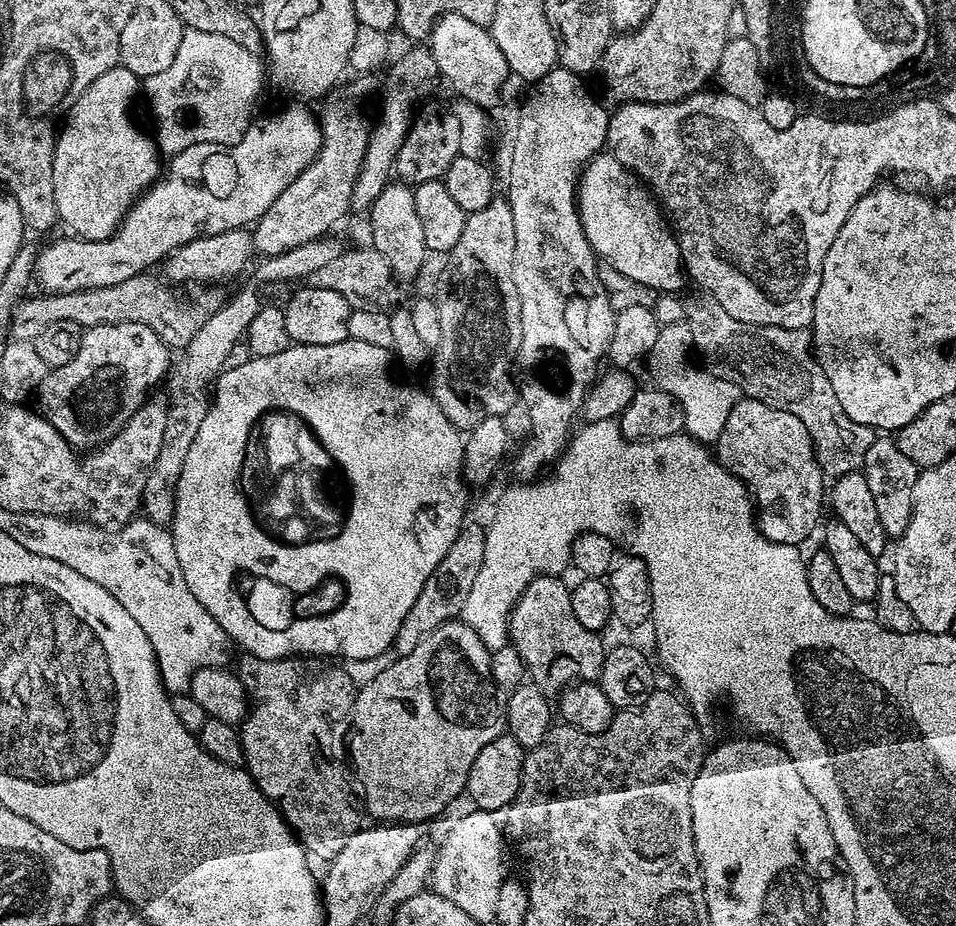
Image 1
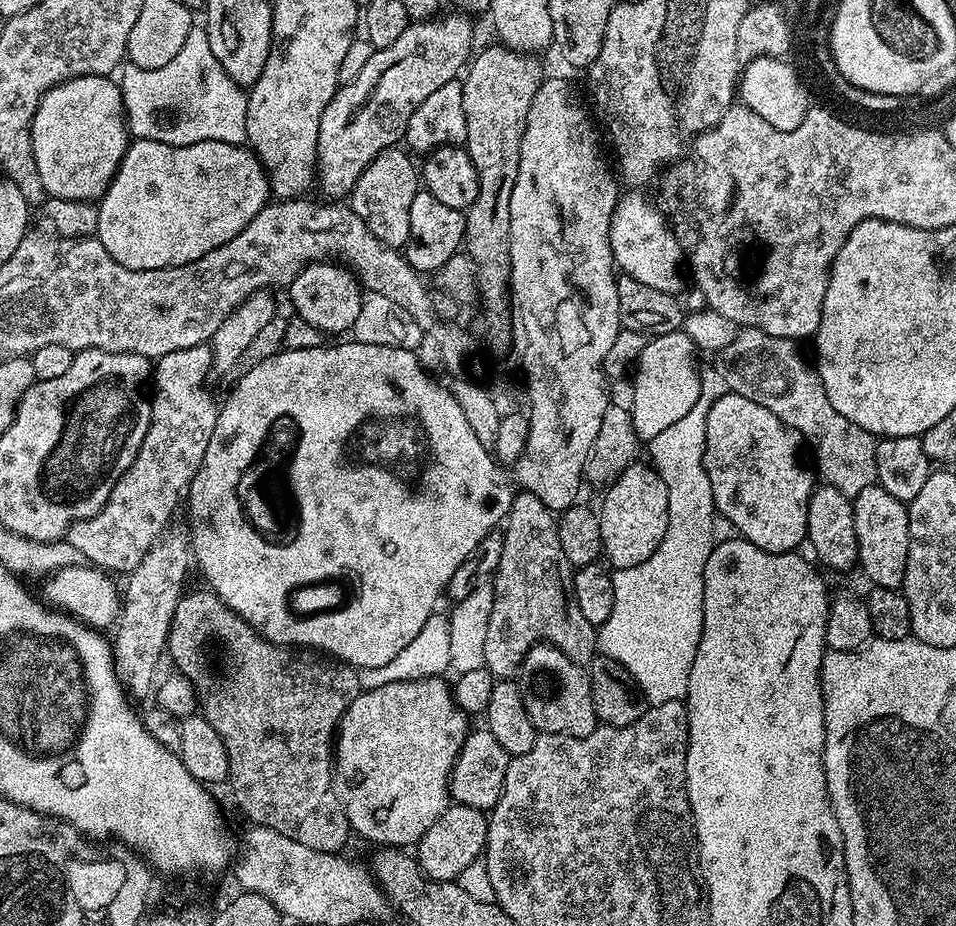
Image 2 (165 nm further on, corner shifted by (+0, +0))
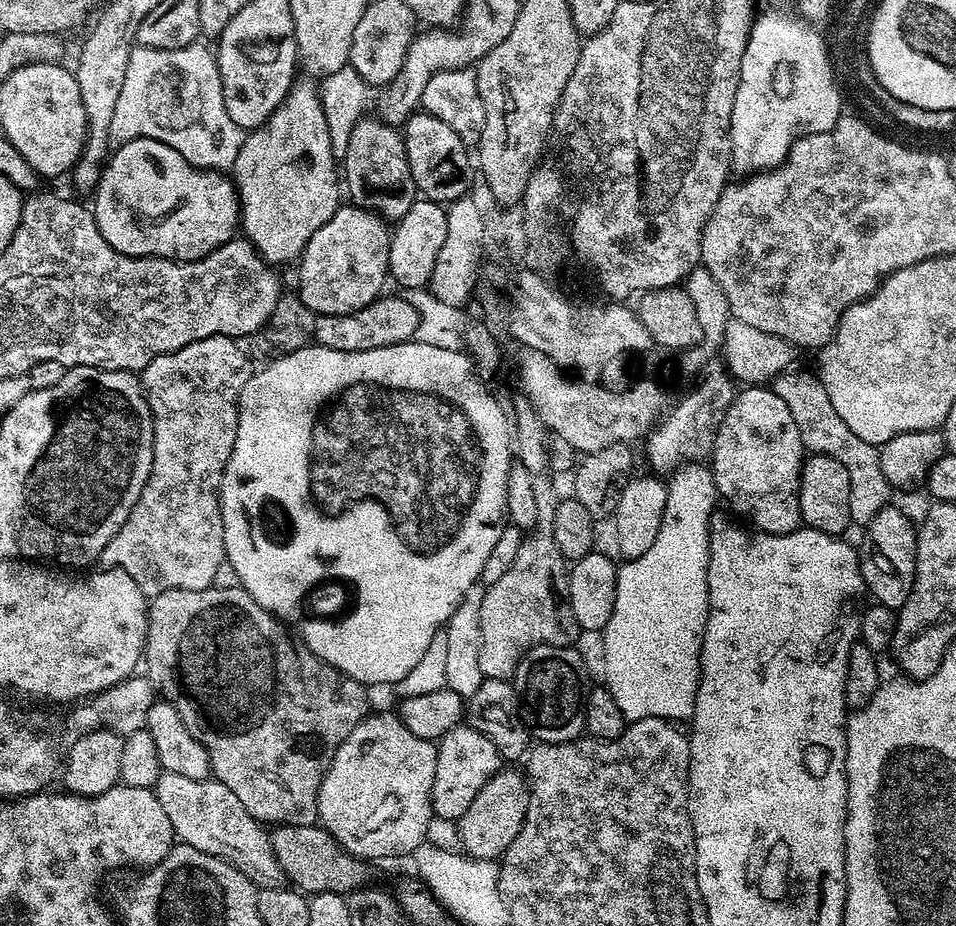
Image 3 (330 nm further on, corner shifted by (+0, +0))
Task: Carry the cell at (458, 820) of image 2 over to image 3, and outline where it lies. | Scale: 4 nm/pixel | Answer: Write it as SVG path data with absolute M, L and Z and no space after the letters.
M508 766L494 773L486 786L478 790L478 798L470 802L470 810L460 816L460 848L465 856L474 860L496 860L504 855L510 842L518 838L518 830L522 830L524 814L528 808L528 781L512 768L515 767Z

